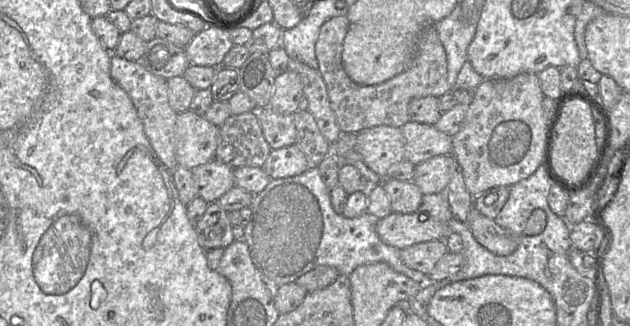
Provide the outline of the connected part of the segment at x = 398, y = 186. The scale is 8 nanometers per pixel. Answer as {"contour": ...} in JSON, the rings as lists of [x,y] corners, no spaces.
{"contour":[[[384,179],[382,184],[389,196],[393,212],[415,213],[418,211],[424,194],[413,181]]]}

